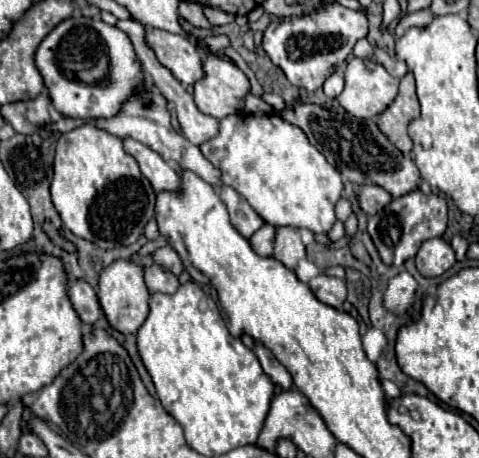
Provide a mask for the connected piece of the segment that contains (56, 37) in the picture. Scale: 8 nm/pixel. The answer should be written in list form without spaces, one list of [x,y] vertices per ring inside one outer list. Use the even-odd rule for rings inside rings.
[[[94,18],[60,22],[38,46],[36,66],[50,92],[52,106],[68,118],[112,118],[128,94],[136,94],[146,72],[126,32]]]

